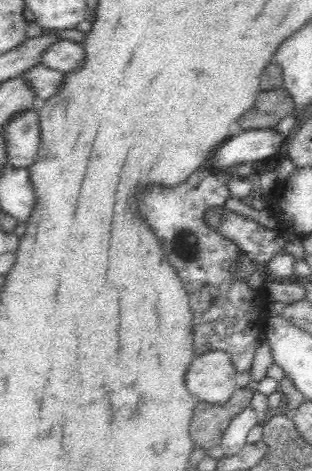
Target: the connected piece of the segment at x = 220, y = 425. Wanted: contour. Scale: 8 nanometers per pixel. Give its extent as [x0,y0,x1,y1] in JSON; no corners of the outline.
[191,388,252,451]

